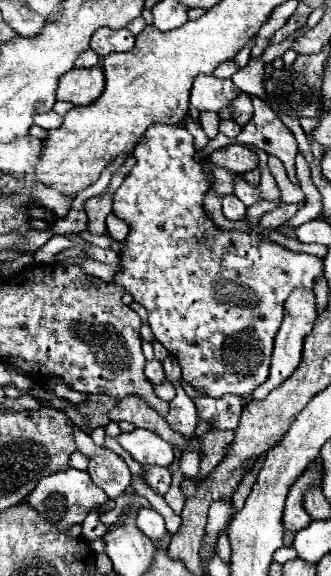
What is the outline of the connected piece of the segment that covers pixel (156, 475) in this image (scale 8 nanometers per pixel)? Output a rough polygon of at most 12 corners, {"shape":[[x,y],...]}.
{"shape":[[146,468],[146,482],[164,496],[170,488],[166,468]]}

